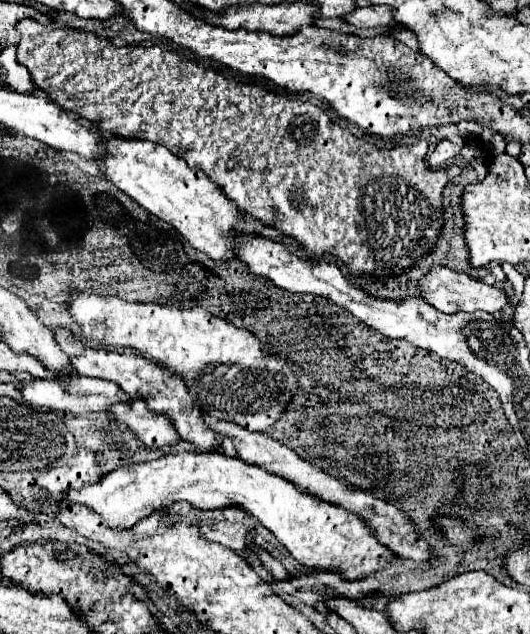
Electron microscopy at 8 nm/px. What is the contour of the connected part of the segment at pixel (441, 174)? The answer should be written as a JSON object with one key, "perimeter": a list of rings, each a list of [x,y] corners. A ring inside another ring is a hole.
{"perimeter":[[[24,19],[18,23],[18,33],[22,35],[20,43],[18,43],[18,63],[24,65],[36,87],[40,87],[42,91],[48,93],[48,97],[60,105],[66,111],[76,113],[78,117],[90,121],[92,125],[96,125],[100,131],[110,131],[116,137],[122,139],[146,139],[146,141],[154,141],[164,145],[168,151],[172,151],[176,157],[184,159],[188,165],[196,165],[200,167],[206,175],[210,175],[210,179],[214,179],[218,185],[224,187],[226,195],[246,213],[250,213],[252,217],[264,221],[266,225],[284,231],[286,235],[294,237],[304,251],[308,253],[310,259],[320,257],[320,255],[336,255],[338,259],[342,259],[348,267],[352,277],[358,275],[358,271],[370,271],[370,275],[394,275],[394,271],[406,271],[406,267],[414,267],[414,263],[418,259],[422,259],[426,255],[426,251],[438,241],[440,237],[440,229],[442,229],[442,187],[460,175],[460,167],[452,165],[448,169],[430,169],[424,161],[426,151],[428,151],[428,143],[426,141],[418,141],[416,145],[398,145],[394,149],[372,149],[372,147],[362,147],[360,139],[356,139],[350,131],[338,127],[336,123],[332,123],[328,119],[328,115],[318,109],[316,105],[310,103],[300,103],[300,101],[290,101],[282,95],[274,95],[258,85],[252,83],[240,83],[240,81],[230,81],[224,79],[222,75],[218,75],[212,69],[204,69],[202,65],[182,59],[178,53],[162,49],[158,45],[154,47],[102,47],[100,41],[94,37],[92,41],[88,39],[88,35],[78,33],[74,29],[64,29],[64,27],[50,27],[50,25],[40,25],[34,19]]]}

